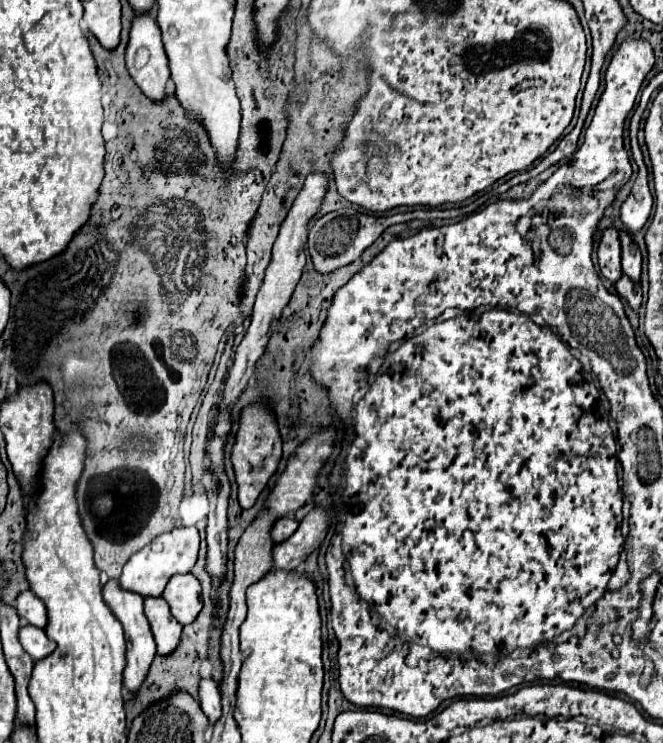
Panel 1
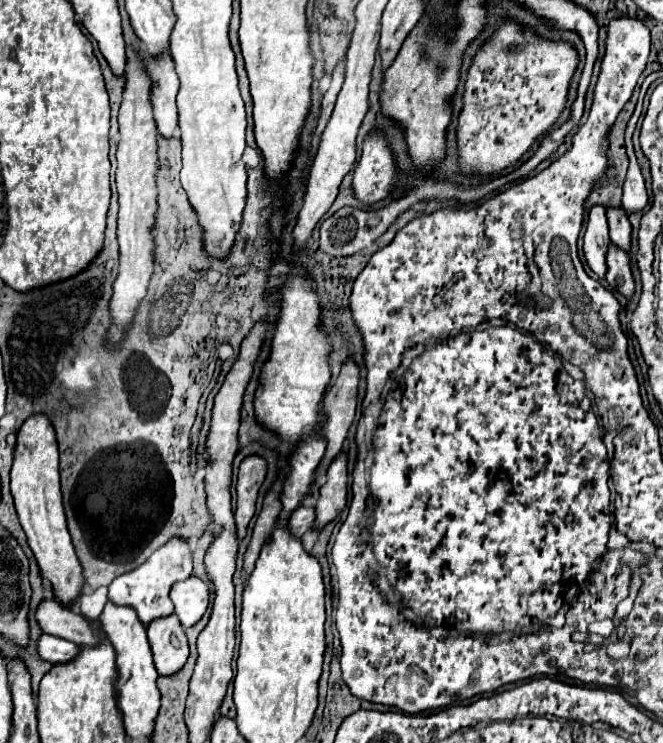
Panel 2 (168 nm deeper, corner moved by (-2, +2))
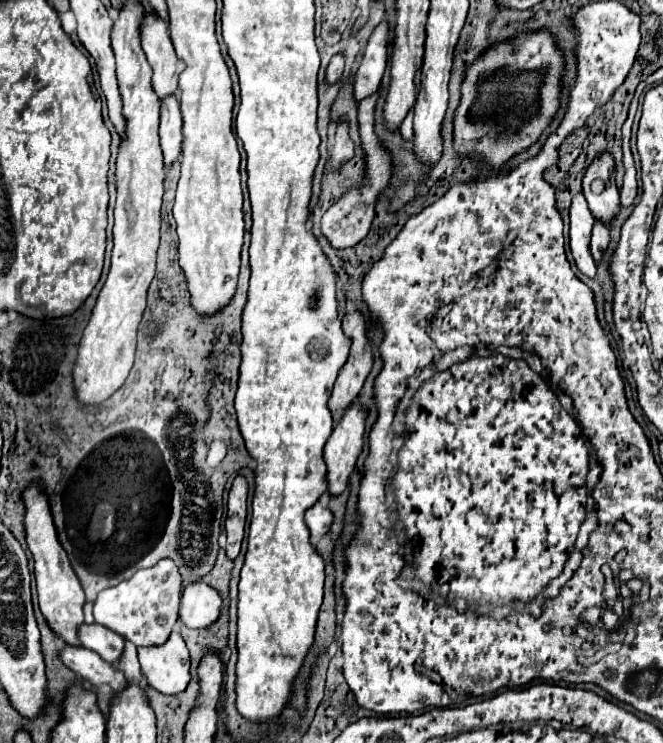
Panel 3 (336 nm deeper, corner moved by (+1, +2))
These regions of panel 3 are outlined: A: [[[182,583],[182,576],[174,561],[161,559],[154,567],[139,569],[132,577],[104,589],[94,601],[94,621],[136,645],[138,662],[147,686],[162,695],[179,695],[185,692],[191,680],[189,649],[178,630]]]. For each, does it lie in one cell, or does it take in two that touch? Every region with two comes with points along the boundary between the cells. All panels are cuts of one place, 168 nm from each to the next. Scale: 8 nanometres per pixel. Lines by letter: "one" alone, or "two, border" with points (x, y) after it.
A: two, border (177, 629), (161, 644), (152, 646), (140, 645), (137, 648)

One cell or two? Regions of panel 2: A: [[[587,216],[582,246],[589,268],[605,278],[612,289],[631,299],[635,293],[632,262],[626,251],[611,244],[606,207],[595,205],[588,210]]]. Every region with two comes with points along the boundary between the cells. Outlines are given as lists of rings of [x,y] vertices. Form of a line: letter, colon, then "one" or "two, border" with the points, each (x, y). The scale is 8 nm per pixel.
A: two, border (610, 243), (605, 252), (605, 277)

